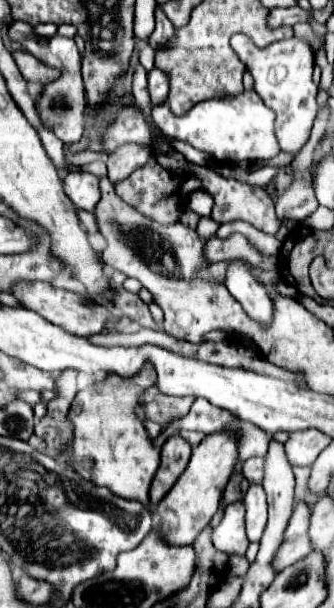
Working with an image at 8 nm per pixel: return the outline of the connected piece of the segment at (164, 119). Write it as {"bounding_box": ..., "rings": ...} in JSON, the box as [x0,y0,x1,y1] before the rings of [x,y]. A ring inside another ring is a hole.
{"bounding_box":[152,90,280,164],"rings":[[[244,90],[234,98],[212,98],[196,104],[188,114],[174,116],[166,104],[152,108],[152,118],[156,126],[172,138],[184,140],[194,148],[208,152],[218,162],[240,164],[258,162],[274,158],[280,152],[278,140],[274,136],[274,112],[260,100],[254,90]]]}

